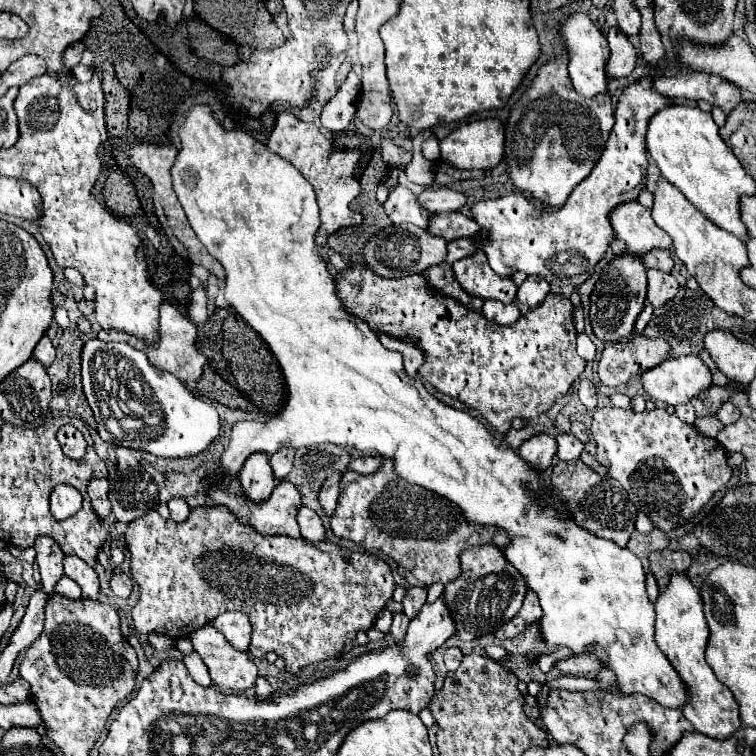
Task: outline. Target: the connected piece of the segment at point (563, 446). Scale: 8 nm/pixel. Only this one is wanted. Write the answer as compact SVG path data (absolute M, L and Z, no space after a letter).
M569 433L557 435L557 457L563 461L577 461L579 455L583 453L583 443Z

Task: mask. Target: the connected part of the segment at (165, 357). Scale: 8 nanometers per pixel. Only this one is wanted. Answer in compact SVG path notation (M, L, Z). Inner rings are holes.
M161 303L159 309L159 341L149 345L147 341L143 339L137 339L135 335L127 333L127 331L121 331L121 329L101 329L97 333L97 337L101 341L115 341L129 343L131 347L135 349L141 349L147 353L151 365L155 365L157 369L161 371L169 371L173 373L179 381L183 383L195 383L199 377L201 377L201 371L203 371L203 365L207 363L207 359L197 351L195 347L195 341L197 341L197 327L187 319L183 317L175 307L171 307L169 303Z

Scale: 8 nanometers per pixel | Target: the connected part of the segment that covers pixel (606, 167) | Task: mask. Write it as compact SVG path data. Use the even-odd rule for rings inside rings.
M649 73L623 89L615 107L615 127L599 163L593 167L591 175L575 187L563 207L555 211L537 207L519 191L493 201L477 201L471 207L475 221L483 229L491 229L489 243L483 243L479 249L483 249L497 275L509 277L515 271L525 271L527 275L539 273L551 285L573 287L589 279L593 267L603 259L615 239L609 213L621 203L637 201L639 193L645 189L645 169L649 165L645 131L649 119L657 111L673 105L669 97L653 89L653 79L655 73Z

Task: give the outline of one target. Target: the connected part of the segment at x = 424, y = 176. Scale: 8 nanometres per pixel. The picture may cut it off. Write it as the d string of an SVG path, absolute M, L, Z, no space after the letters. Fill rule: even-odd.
M425 131L425 133L419 133L415 139L413 139L413 159L411 163L407 165L405 169L405 175L411 183L417 183L417 185L423 185L423 187L429 187L433 185L433 179L435 179L435 165L433 161L427 161L423 155L421 155L421 143L429 137L431 133Z

